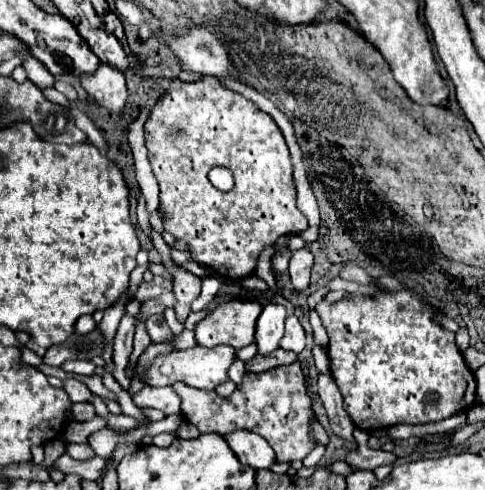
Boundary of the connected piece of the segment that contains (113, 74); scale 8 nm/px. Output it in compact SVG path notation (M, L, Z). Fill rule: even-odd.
M101 63L95 73L81 75L81 87L87 95L111 113L121 113L127 99L125 75L113 65Z

